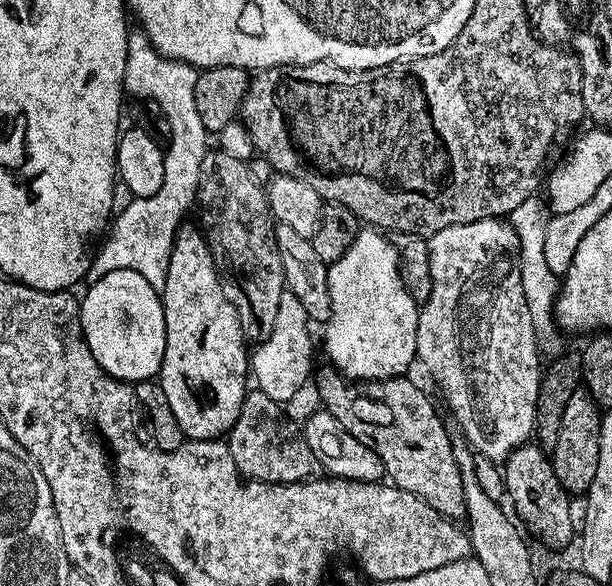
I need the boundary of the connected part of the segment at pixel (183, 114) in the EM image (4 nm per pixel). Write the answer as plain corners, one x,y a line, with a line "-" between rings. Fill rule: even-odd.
129,33
124,90
137,94
140,98
148,98
144,100
151,100
166,116
166,120
170,120
170,136
164,150
165,176
162,188
159,188
154,196
133,197
129,206
121,214
119,211
115,215
107,231
109,234
104,247
100,251
95,251
92,264
88,268
86,278
89,283
97,282
99,278
106,276
106,272
133,270
146,276
146,280
150,280
150,284
156,290
163,291
172,245
176,243
176,233
185,221
184,213
191,206
193,209
196,202
202,160
210,149
210,131
202,124
194,101
197,73
197,67
185,62
175,62
173,58
164,58
160,55
144,33

